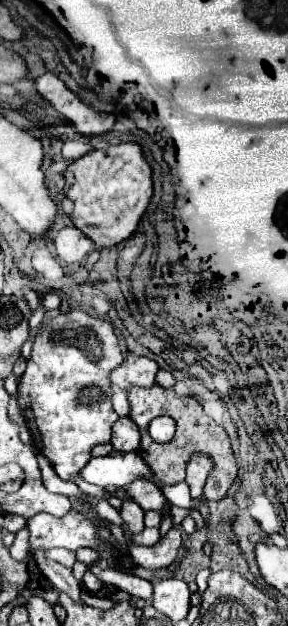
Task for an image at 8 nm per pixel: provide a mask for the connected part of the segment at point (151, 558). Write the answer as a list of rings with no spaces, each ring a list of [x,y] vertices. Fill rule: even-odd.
[[[170,528],[168,534],[154,546],[130,546],[130,556],[144,568],[160,570],[172,564],[182,544],[182,532],[178,528]]]

